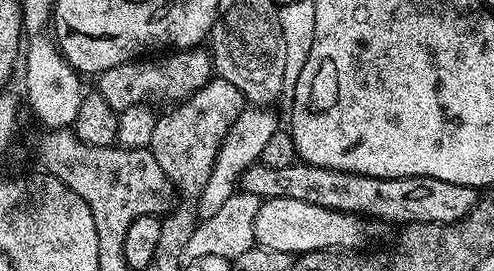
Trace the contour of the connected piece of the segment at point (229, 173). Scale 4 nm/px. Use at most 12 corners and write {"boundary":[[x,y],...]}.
{"boundary":[[246,107],[219,146],[196,200],[214,217],[280,127],[269,108]]}

